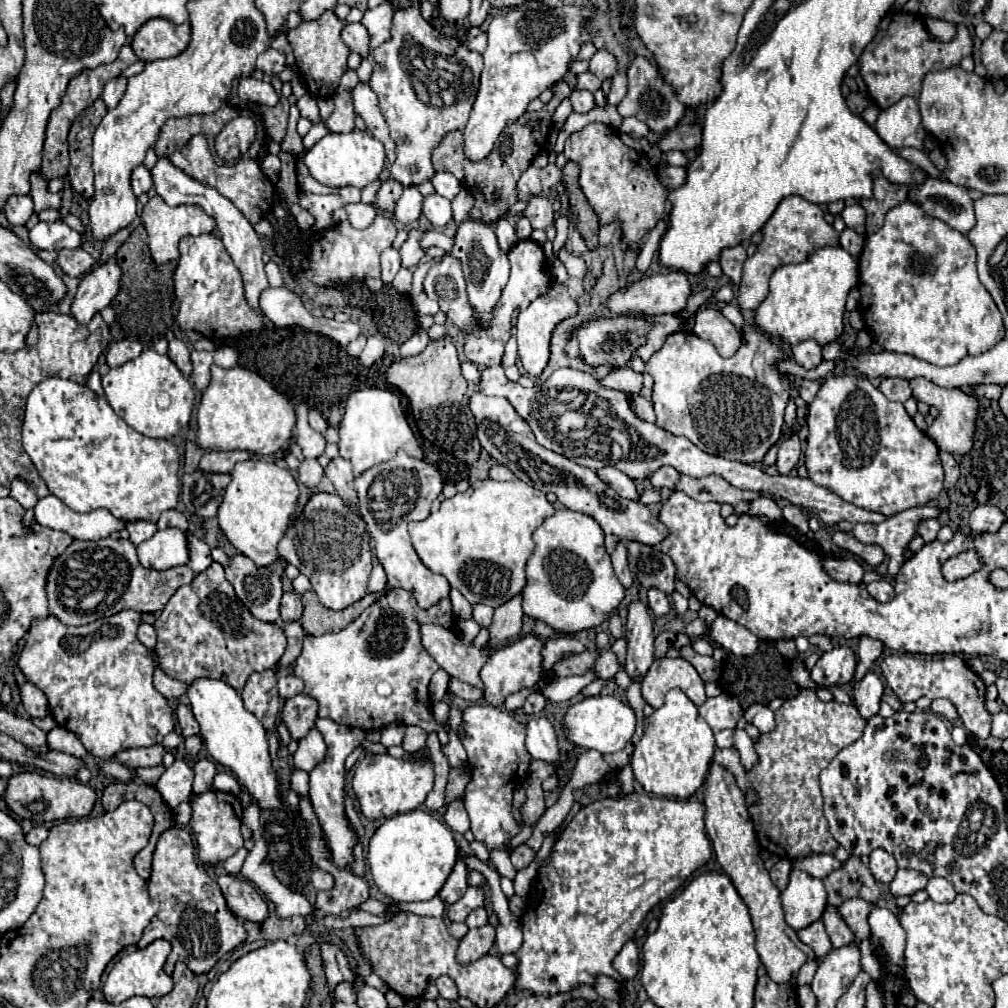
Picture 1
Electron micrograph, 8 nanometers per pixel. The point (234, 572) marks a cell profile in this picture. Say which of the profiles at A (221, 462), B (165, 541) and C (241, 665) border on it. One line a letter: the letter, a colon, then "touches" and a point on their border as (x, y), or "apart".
A: apart
B: apart
C: touches (244, 604)

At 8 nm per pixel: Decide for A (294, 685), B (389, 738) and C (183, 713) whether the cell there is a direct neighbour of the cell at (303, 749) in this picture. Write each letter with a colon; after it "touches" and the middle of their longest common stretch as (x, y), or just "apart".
A: apart
B: apart
C: apart

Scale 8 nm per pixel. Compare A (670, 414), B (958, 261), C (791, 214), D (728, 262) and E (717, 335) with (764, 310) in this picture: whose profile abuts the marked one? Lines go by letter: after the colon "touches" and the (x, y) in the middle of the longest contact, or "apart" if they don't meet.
A: touches (768, 332)
B: touches (858, 272)
C: touches (791, 263)
D: apart
E: apart

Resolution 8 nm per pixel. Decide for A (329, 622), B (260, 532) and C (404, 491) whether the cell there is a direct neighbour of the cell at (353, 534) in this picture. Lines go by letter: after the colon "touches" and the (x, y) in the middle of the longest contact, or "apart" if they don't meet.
A: touches (335, 609)
B: touches (281, 537)
C: touches (368, 533)

